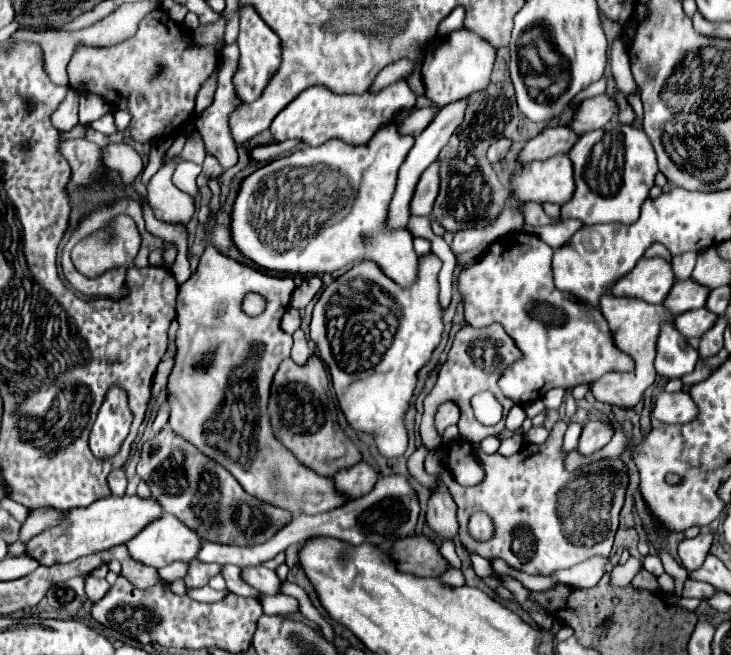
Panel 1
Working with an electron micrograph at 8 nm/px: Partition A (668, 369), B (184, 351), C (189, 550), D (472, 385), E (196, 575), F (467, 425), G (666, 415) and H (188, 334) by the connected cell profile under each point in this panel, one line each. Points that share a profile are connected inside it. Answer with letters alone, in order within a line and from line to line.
A
B H
C
D F
E
G

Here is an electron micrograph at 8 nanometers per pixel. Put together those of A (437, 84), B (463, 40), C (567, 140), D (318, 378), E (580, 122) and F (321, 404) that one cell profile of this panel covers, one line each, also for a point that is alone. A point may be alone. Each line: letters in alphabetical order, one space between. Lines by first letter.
A B
C
D F
E

